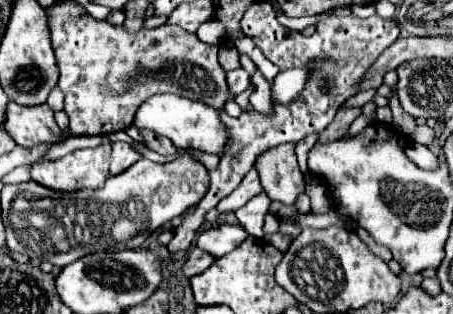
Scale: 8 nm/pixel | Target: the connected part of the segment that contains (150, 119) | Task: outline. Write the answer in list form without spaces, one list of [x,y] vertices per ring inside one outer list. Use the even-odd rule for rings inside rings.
[[[156,94],[150,96],[142,108],[138,108],[138,114],[134,116],[136,128],[148,128],[160,136],[166,136],[174,142],[176,148],[194,148],[206,154],[224,154],[226,144],[226,128],[218,118],[218,112],[202,102],[194,102],[176,94]]]

